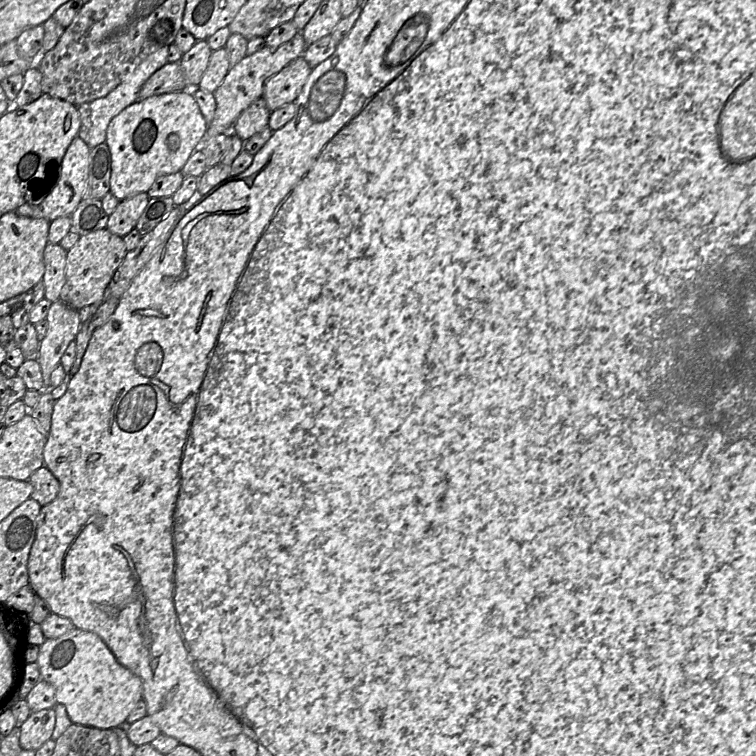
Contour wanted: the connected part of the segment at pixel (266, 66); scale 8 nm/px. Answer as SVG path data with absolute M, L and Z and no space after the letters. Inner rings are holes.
M300 32L291 40L276 47L265 48L251 55L246 55L237 64L231 66L220 86L213 92L216 110L213 120L208 125L206 139L214 138L222 133L229 133L240 114L254 101L261 98L266 82L291 61L303 56L307 43Z

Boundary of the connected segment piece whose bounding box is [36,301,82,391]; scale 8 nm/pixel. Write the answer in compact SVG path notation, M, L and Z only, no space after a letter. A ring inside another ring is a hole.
M61 301L51 304L46 320L47 333L40 341L36 359L41 367L44 391L50 387L51 372L60 364L62 355L76 339L82 324L78 311Z

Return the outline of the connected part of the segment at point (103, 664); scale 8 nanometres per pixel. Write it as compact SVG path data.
M73 628L39 647L36 661L41 680L55 689L57 703L63 704L73 724L99 729L125 725L126 719L142 699L142 681L121 665L95 633Z

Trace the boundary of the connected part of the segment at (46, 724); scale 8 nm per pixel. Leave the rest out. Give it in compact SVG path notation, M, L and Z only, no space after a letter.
M54 708L31 712L20 727L21 748L34 751L39 749L47 740L51 739L55 721Z

